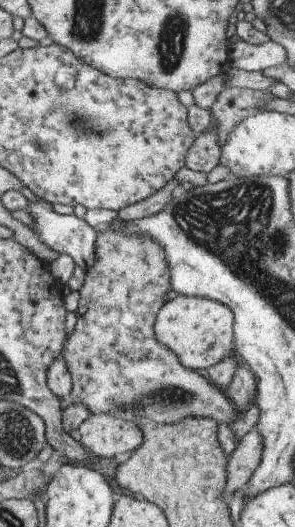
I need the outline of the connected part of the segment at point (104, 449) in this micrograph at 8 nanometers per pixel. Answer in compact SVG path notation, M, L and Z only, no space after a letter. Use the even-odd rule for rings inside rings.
M88 415L88 418L77 429L80 433L78 445L82 445L96 457L105 458L108 461L112 460L118 452L131 454L143 441L141 430L135 424L111 415Z

